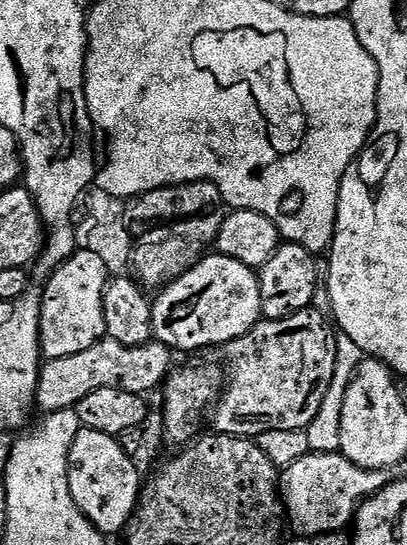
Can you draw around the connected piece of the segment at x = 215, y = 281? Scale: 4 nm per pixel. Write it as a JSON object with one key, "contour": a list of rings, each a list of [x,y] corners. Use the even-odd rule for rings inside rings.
{"contour":[[[212,256],[174,277],[152,302],[153,337],[168,349],[193,353],[212,345],[223,347],[228,341],[247,335],[262,320],[261,292],[254,266],[239,263],[239,259]]]}

